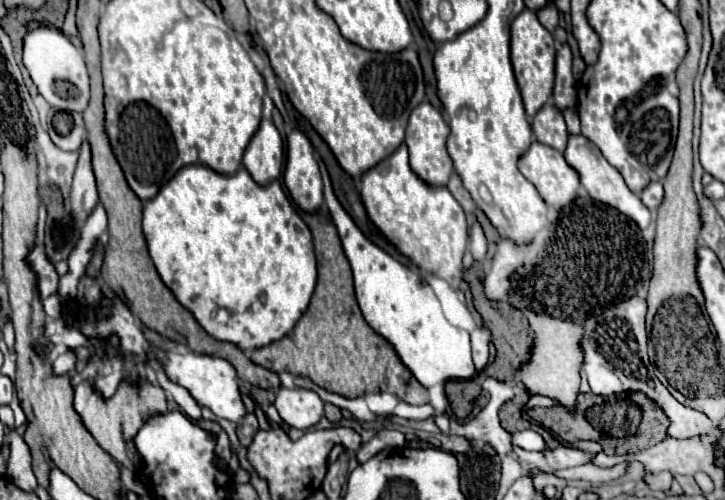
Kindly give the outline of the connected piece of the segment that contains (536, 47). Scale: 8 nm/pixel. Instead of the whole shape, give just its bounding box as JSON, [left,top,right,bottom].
[511,9,555,117]

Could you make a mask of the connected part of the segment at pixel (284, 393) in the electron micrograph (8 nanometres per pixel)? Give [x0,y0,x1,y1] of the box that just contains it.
[275,387,325,429]

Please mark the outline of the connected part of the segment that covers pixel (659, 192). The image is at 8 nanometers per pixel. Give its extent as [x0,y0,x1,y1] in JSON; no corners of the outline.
[639,181,665,211]

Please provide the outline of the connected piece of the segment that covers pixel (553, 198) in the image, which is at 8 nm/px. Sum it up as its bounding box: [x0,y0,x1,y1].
[519,141,581,211]

